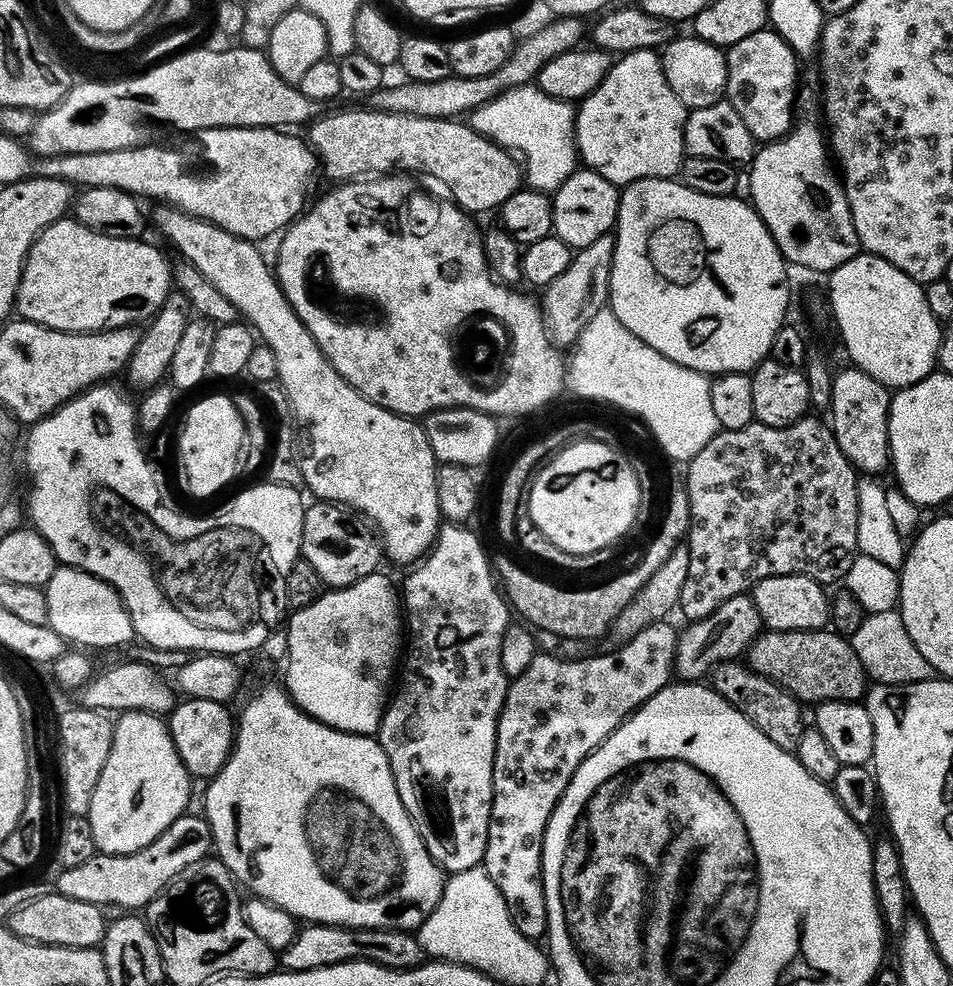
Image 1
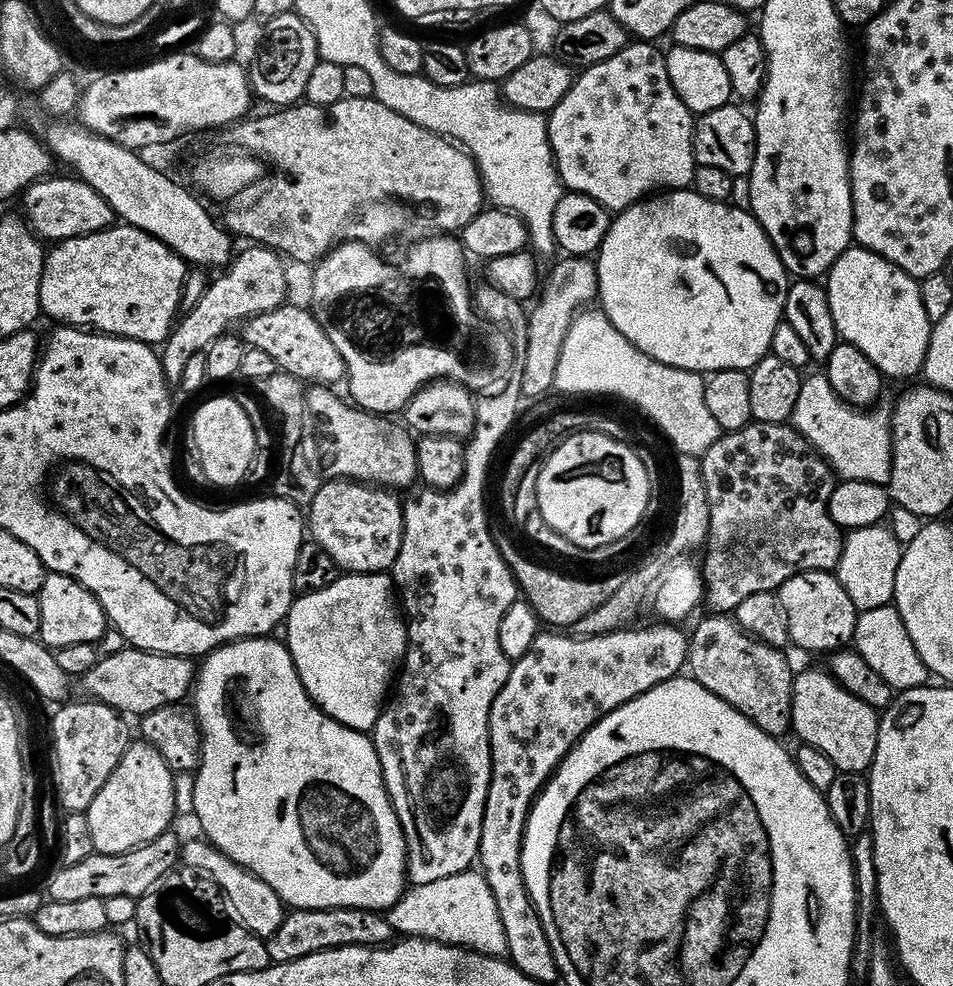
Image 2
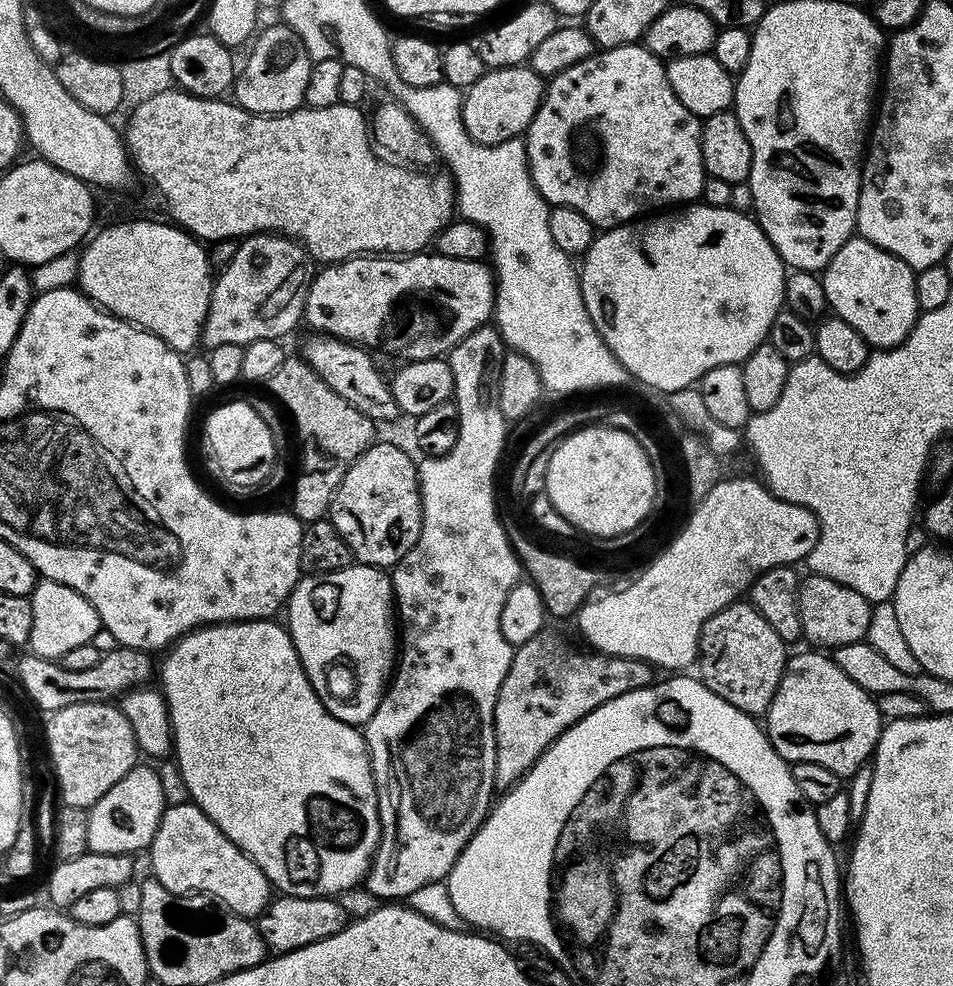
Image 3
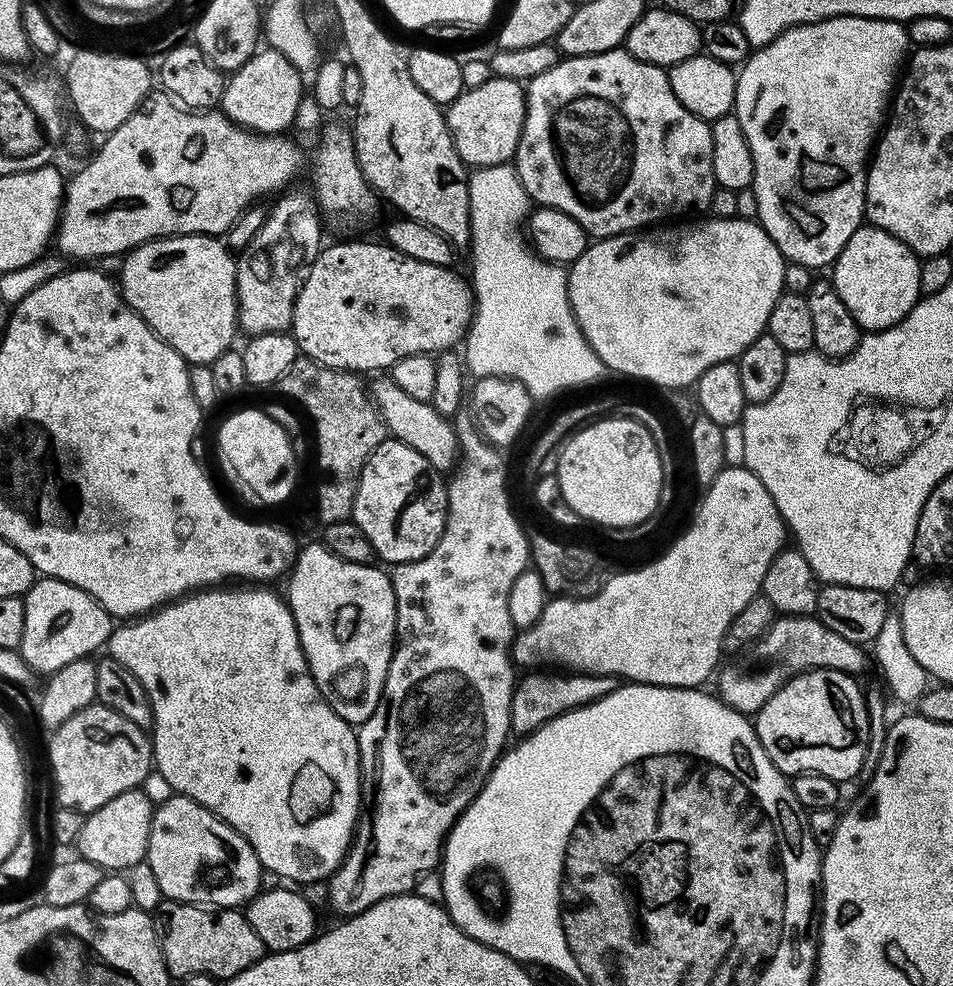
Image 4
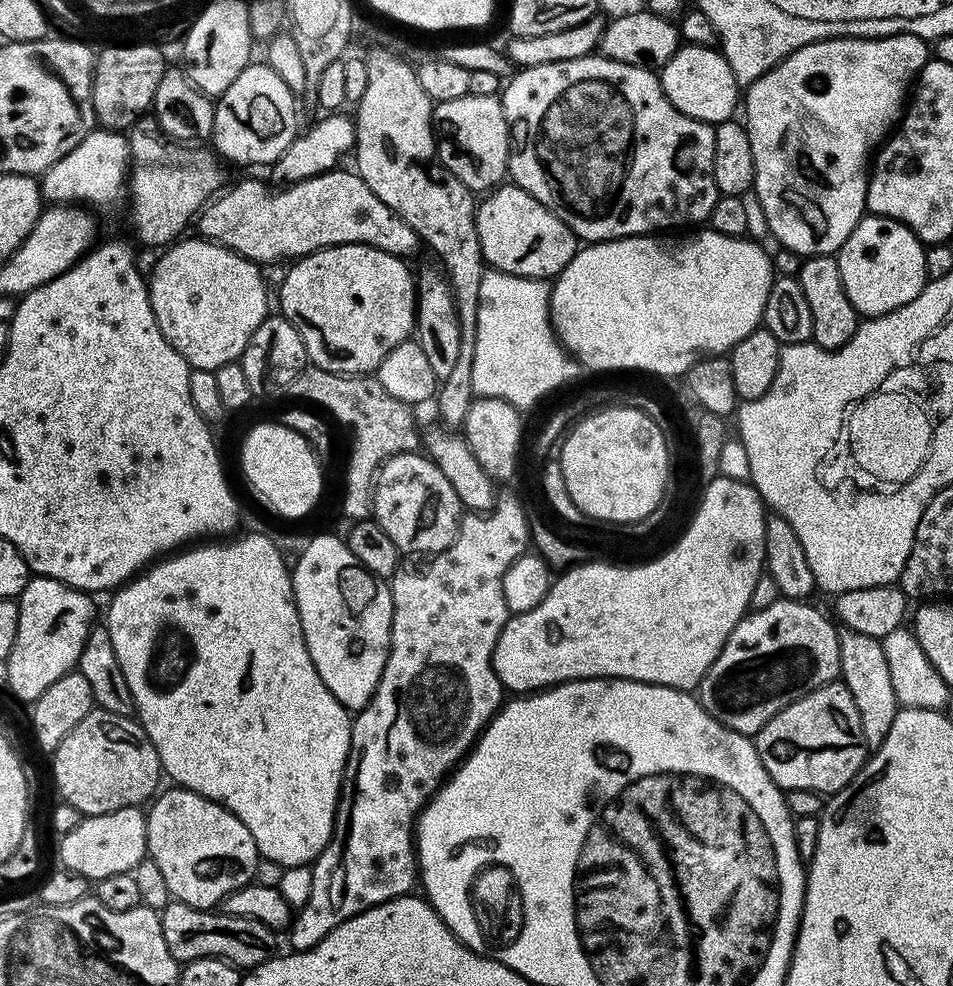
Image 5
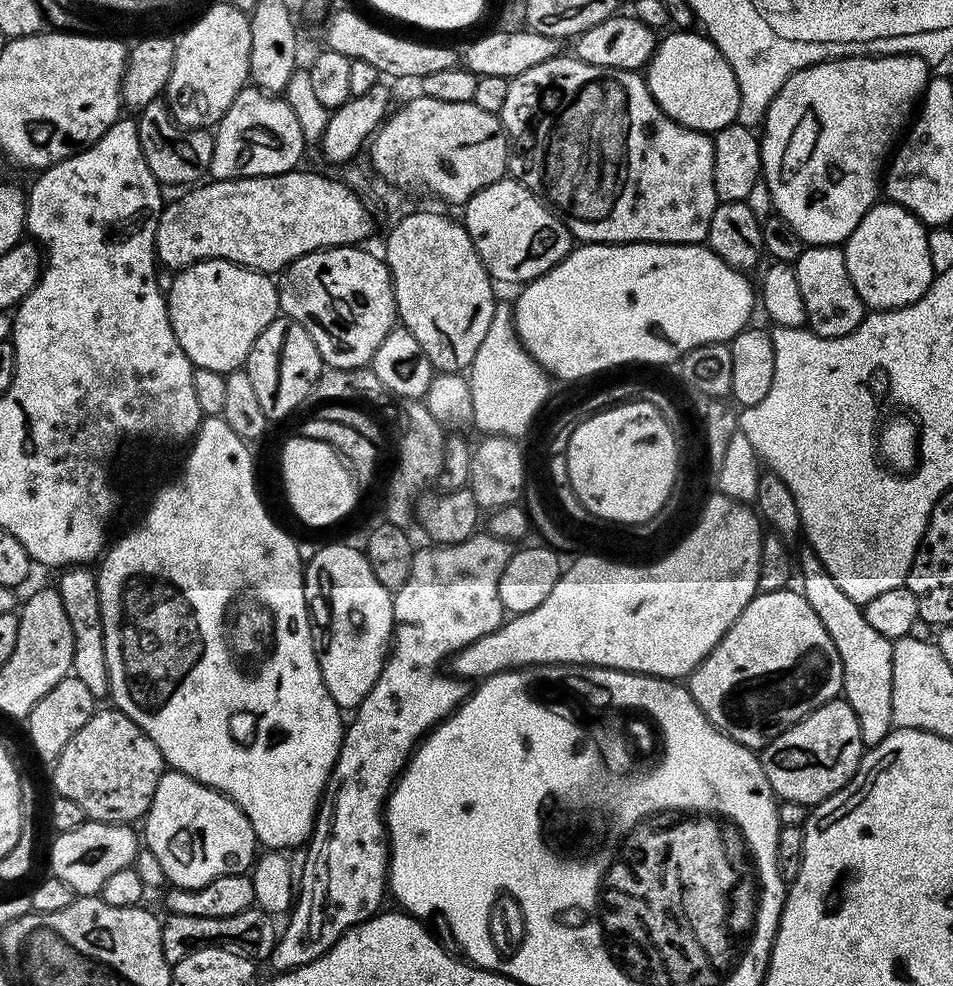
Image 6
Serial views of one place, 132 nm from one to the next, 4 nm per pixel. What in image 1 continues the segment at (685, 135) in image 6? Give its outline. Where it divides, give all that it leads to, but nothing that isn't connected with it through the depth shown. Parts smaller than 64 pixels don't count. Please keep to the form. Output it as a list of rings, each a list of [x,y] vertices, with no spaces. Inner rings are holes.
[[[651,48],[625,52],[613,63],[612,69],[592,93],[579,101],[576,108],[576,146],[583,167],[592,168],[606,182],[623,186],[642,178],[671,180],[679,177],[680,165],[686,155],[684,150],[684,123],[689,109],[670,90],[666,82],[664,61],[659,51]]]

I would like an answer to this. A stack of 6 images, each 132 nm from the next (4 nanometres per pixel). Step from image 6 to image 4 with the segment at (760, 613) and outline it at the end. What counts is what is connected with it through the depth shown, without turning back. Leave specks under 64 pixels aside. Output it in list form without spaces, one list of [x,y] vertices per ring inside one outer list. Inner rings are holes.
[[[815,615],[780,616],[757,640],[753,640],[739,654],[733,655],[736,657],[719,669],[715,677],[715,691],[719,699],[735,712],[755,714],[762,706],[766,706],[766,702],[783,684],[803,672],[825,668],[859,677],[868,659],[864,652],[861,645],[842,638],[842,634],[834,634],[834,630],[817,620]]]

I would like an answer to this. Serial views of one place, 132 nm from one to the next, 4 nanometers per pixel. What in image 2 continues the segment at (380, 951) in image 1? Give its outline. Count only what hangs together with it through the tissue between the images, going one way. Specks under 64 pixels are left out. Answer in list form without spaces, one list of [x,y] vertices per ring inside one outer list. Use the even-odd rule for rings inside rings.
[[[292,908],[285,915],[282,926],[264,940],[268,959],[272,964],[294,962],[306,954],[318,954],[331,948],[345,948],[351,944],[384,946],[394,933],[387,915],[370,908]]]

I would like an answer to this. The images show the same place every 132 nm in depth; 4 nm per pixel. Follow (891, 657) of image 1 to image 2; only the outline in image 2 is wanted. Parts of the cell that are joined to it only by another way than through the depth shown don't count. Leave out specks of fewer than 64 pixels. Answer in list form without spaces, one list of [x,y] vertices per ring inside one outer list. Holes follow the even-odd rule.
[[[895,603],[860,612],[856,617],[852,644],[855,652],[866,658],[866,666],[871,666],[896,692],[922,688],[929,683],[930,673],[926,662],[922,662],[918,650],[914,650],[914,641],[910,639],[906,622],[902,622],[902,614],[898,614]]]

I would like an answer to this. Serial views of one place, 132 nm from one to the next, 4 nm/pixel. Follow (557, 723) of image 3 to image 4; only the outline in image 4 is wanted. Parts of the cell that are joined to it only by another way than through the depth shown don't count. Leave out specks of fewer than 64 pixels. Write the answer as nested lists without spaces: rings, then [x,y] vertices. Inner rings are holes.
[[[532,670],[515,681],[510,702],[512,732],[523,738],[540,728],[546,722],[558,718],[584,704],[592,704],[616,691],[618,680],[615,676],[593,676],[591,674],[565,674],[560,670]]]

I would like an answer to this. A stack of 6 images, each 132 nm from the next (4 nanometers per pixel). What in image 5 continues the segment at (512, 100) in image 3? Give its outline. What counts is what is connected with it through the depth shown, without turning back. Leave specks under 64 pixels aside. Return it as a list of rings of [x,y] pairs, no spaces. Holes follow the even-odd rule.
[[[466,95],[436,104],[432,110],[432,126],[440,163],[472,193],[487,193],[508,176],[508,151],[512,148],[512,141],[499,95],[490,98]]]

